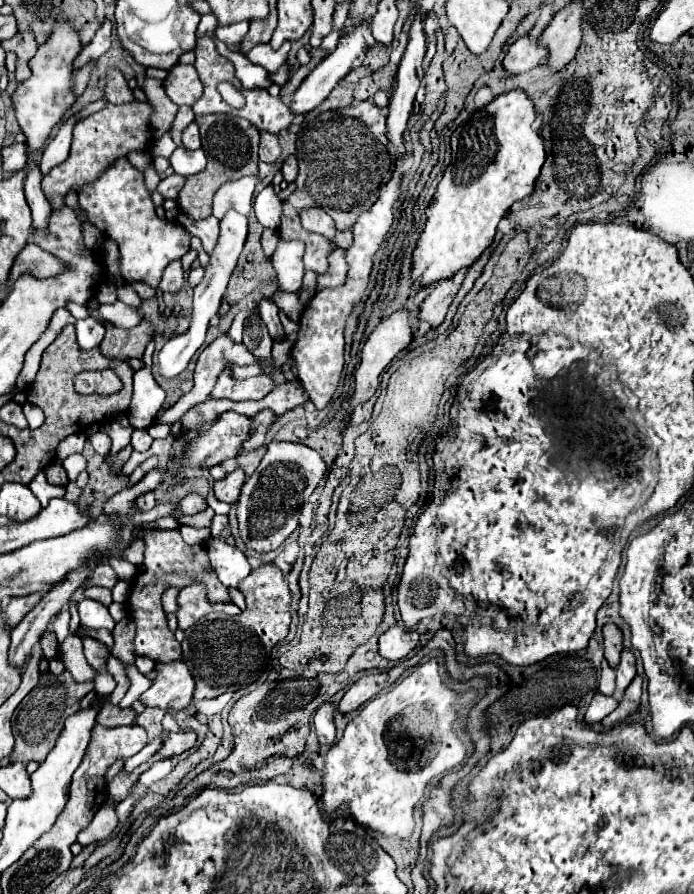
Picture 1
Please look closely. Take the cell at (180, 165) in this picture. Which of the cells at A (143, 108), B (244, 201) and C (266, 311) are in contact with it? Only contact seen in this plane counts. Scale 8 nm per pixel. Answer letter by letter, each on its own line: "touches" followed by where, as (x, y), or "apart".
A: apart
B: apart
C: apart

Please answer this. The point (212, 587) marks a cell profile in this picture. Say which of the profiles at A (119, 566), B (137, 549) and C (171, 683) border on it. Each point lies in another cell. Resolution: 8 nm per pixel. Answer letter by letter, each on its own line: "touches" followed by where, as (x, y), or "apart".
A: touches (134, 576)
B: touches (143, 550)
C: touches (167, 662)

